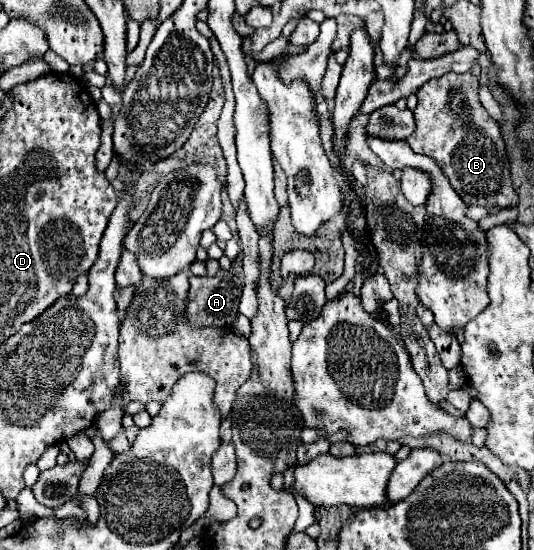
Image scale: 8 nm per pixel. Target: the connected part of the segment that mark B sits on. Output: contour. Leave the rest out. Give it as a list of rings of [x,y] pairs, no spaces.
[[[472,72],[444,74],[428,80],[418,96],[414,110],[416,130],[408,138],[414,152],[434,158],[448,176],[452,188],[468,204],[484,208],[510,208],[518,204],[518,194],[510,178],[510,160],[504,148],[500,126],[488,116],[478,96],[480,78]]]

